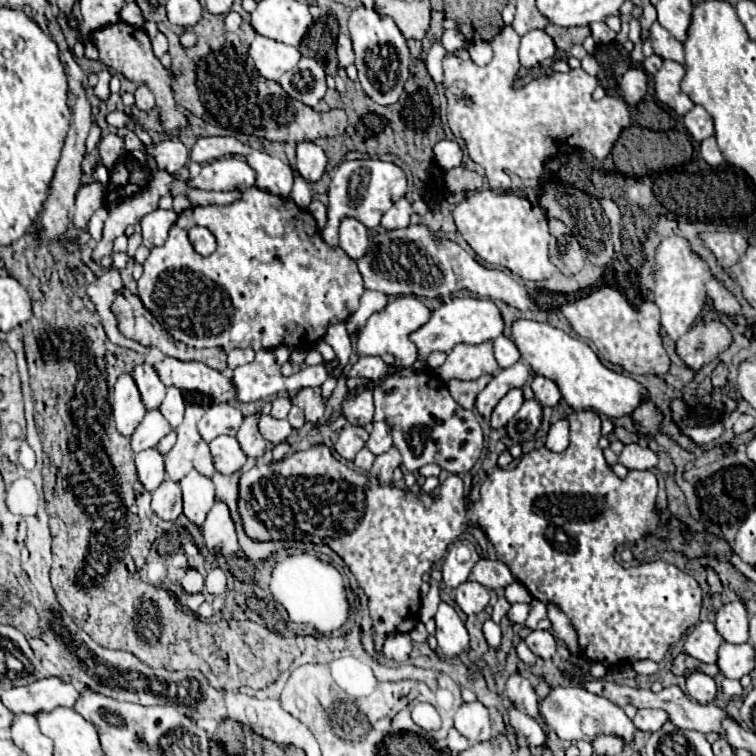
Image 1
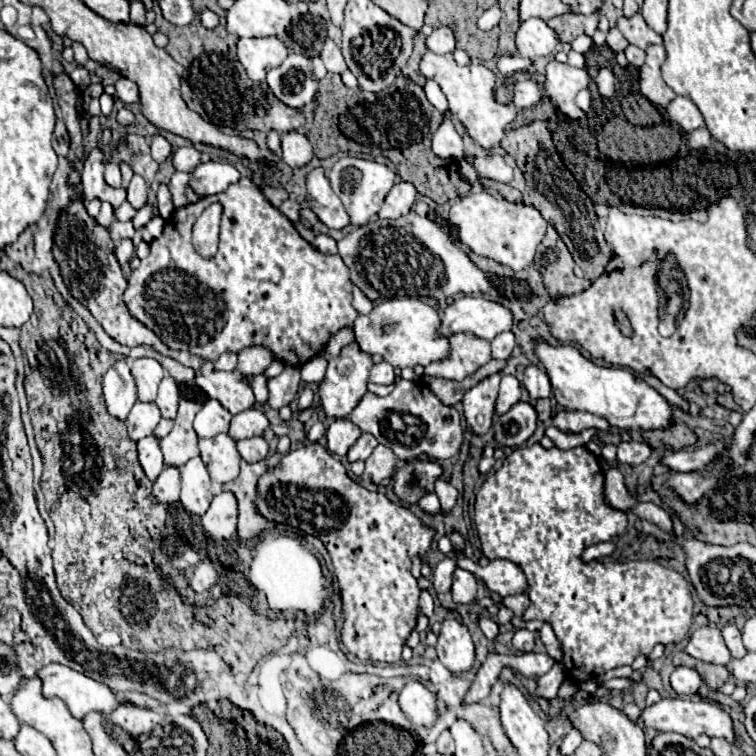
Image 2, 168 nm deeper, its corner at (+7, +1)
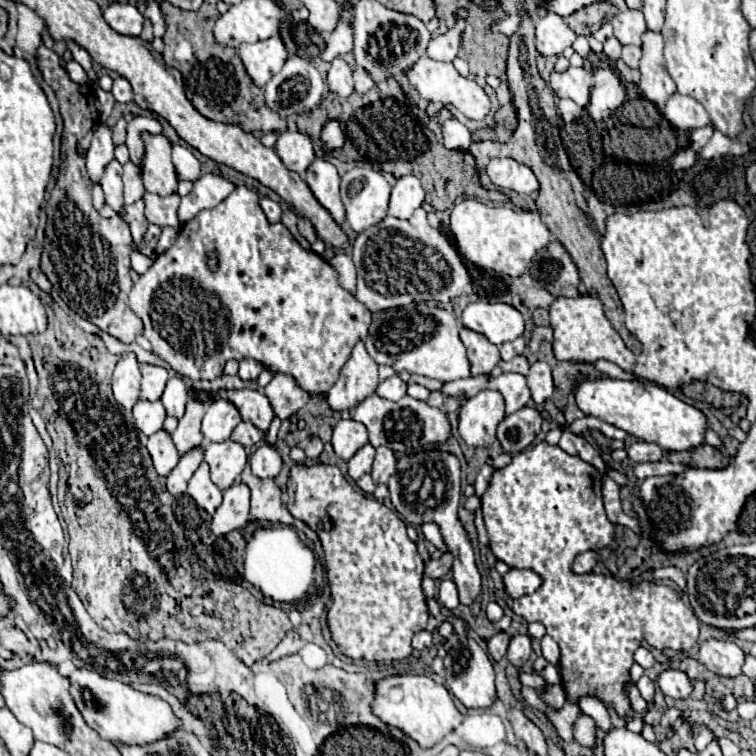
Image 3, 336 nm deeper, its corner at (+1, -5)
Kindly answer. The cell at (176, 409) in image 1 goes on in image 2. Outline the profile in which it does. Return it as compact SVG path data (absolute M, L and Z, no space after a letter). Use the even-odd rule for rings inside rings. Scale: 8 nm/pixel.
M165 376L159 384L159 392L157 392L157 400L155 400L163 418L175 418L180 398L181 391L177 382L171 376Z

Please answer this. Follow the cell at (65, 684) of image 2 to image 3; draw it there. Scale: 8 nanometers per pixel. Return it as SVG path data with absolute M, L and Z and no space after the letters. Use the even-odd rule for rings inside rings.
M75 670L69 676L69 694L73 696L75 706L83 714L87 726L99 732L101 738L109 742L125 742L125 744L149 744L161 738L163 734L181 728L179 720L173 716L171 706L157 696L149 696L143 692L133 690L131 686L101 678L93 670Z

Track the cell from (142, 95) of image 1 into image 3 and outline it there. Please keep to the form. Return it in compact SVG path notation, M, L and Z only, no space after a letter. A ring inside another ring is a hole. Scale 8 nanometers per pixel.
M117 78L117 80L113 82L111 94L115 96L117 102L123 102L123 104L133 102L133 88L131 88L131 84L129 84L125 78Z

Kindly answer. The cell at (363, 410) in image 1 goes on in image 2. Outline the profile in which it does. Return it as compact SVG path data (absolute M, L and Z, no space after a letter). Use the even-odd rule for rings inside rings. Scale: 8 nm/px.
M351 342L345 348L341 348L339 356L335 356L333 360L329 360L327 366L327 374L325 378L319 382L319 398L321 398L321 406L325 410L325 414L329 418L347 418L351 414L351 410L359 404L359 400L363 398L363 394L367 392L367 384L369 384L369 372L371 372L373 360L371 354L363 352L359 348L359 344Z

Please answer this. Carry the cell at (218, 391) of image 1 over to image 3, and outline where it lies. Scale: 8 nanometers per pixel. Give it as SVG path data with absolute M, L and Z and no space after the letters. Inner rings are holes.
M233 388L233 390L227 390L227 400L239 410L243 420L267 432L273 420L273 410L265 394L251 388Z

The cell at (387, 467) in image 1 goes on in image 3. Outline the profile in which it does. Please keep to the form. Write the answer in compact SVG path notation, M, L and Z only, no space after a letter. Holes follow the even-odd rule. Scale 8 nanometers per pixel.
M379 446L375 462L373 462L373 470L371 470L371 476L373 476L375 484L387 482L395 474L395 464L397 464L397 460L395 460L393 450L389 450L385 446Z

